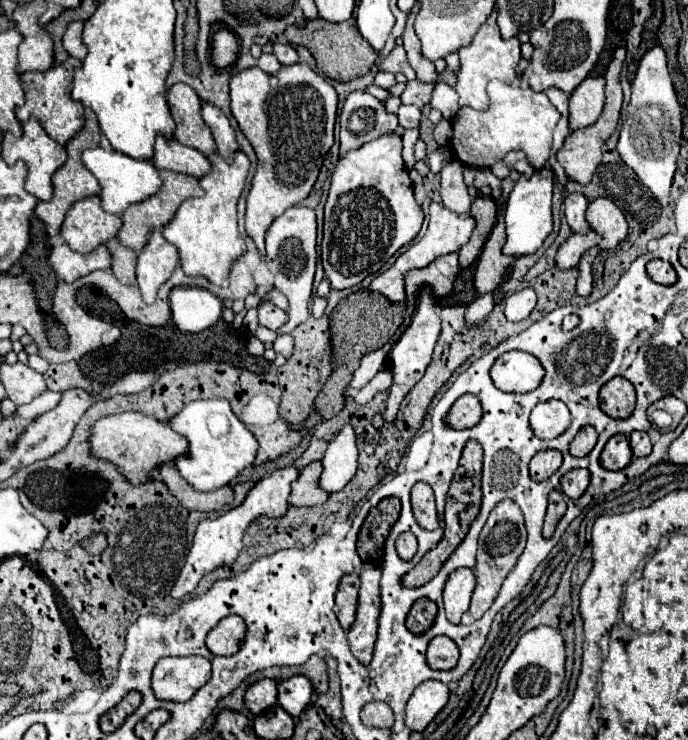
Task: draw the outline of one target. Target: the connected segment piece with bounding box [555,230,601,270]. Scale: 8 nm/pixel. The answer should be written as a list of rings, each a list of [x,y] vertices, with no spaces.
[[[591,230],[589,234],[571,234],[571,236],[559,246],[559,250],[557,250],[557,258],[555,258],[557,266],[559,266],[561,270],[575,268],[575,266],[579,264],[581,256],[583,256],[589,248],[597,246],[599,240],[601,240],[601,236],[599,236],[597,232],[593,232],[593,230]]]

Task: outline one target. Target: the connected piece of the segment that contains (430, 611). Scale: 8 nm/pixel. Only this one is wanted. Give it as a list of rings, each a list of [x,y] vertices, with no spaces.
[[[421,598],[417,600],[411,610],[409,610],[409,616],[407,616],[407,628],[413,632],[413,634],[421,634],[425,630],[431,628],[433,620],[437,616],[437,606],[435,602],[431,602],[429,598]]]

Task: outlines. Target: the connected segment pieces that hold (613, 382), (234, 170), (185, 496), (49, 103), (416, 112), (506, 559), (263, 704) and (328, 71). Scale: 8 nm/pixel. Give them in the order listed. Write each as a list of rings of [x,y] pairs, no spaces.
[[[615,376],[601,388],[601,410],[611,418],[627,418],[635,408],[635,388],[627,378]]]
[[[241,150],[235,152],[233,164],[227,164],[219,154],[209,154],[207,158],[211,162],[211,172],[199,178],[199,186],[205,194],[187,198],[163,226],[163,236],[179,250],[181,268],[187,276],[205,276],[217,286],[227,286],[233,260],[245,252],[245,240],[237,230],[237,200],[249,172],[249,158]]]
[[[161,464],[159,466],[161,480],[169,488],[169,492],[179,500],[181,506],[189,510],[201,510],[201,512],[213,512],[221,510],[225,504],[233,502],[233,490],[229,486],[221,486],[211,492],[197,492],[191,484],[185,484],[181,476],[177,476],[177,470],[173,464]]]
[[[67,58],[61,66],[53,66],[45,72],[25,72],[21,74],[21,84],[25,90],[25,104],[15,110],[17,118],[21,122],[27,122],[31,116],[35,116],[45,132],[65,146],[81,128],[83,128],[83,104],[71,100],[71,86],[73,86],[73,72],[79,68],[81,62],[77,58]]]
[[[401,106],[397,112],[399,124],[409,130],[409,128],[417,128],[419,120],[421,120],[421,110],[417,106]]]
[[[501,500],[489,514],[481,534],[479,534],[479,548],[477,548],[477,588],[473,592],[471,598],[471,616],[473,618],[481,618],[489,606],[493,604],[493,600],[499,594],[499,588],[503,584],[503,580],[507,578],[507,574],[513,570],[515,562],[519,560],[523,548],[525,548],[525,520],[523,520],[523,512],[521,508],[513,502],[513,500]]]
[[[263,678],[251,684],[245,692],[245,706],[251,714],[261,714],[265,708],[271,708],[277,704],[277,682]]]
[[[321,18],[305,20],[303,26],[289,26],[285,30],[285,38],[291,44],[305,46],[315,56],[317,68],[325,76],[329,76],[331,80],[337,80],[337,82],[349,82],[353,78],[367,74],[369,68],[373,66],[373,62],[377,60],[377,52],[373,52],[369,42],[363,40],[363,36],[357,32],[355,18],[349,18],[345,22],[327,22]]]

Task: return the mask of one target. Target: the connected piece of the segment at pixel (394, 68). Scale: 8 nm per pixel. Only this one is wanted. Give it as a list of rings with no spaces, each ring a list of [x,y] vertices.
[[[395,46],[389,56],[385,56],[379,64],[379,70],[383,72],[391,72],[391,74],[397,74],[397,72],[403,72],[407,76],[407,80],[415,80],[415,72],[413,68],[409,66],[407,62],[407,56],[405,56],[405,50],[403,46]]]

